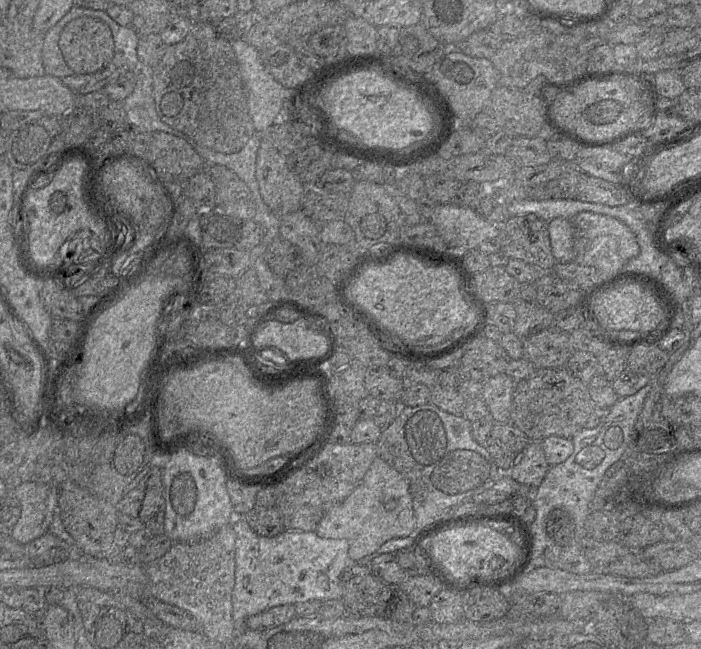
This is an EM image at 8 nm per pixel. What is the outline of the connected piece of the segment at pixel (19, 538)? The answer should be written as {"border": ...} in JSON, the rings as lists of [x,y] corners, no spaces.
{"border":[[[24,482],[15,489],[21,514],[10,531],[10,536],[20,544],[44,535],[52,523],[58,505],[58,487],[37,482]]]}

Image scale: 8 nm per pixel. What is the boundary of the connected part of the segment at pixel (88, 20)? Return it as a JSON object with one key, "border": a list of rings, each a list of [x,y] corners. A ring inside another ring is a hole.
{"border":[[[82,16],[63,28],[59,48],[74,74],[102,70],[114,56],[114,40],[109,26],[99,18]]]}

